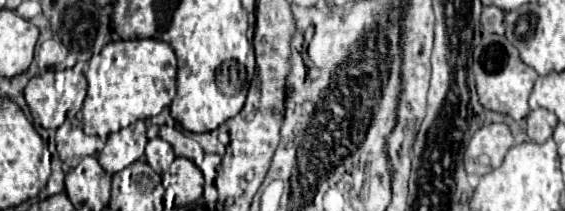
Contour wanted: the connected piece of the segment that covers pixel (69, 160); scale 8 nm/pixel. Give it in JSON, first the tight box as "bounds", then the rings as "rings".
{"bounds":[55,119,101,168],"rings":[[[69,119],[58,128],[55,142],[61,162],[69,168],[75,168],[85,156],[97,154],[101,146],[99,136],[87,136],[79,122],[73,124]]]}

